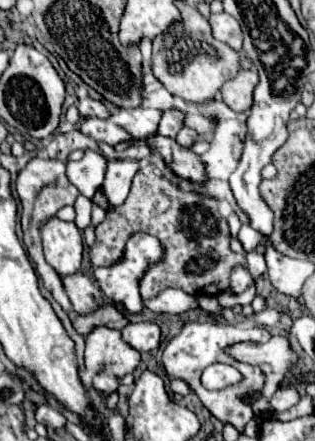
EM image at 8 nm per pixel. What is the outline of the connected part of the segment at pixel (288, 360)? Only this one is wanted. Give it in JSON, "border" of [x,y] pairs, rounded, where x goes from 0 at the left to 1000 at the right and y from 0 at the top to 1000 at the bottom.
{"border":[[[911,755],[867,760],[848,778],[765,778],[740,782],[727,791],[733,810],[752,810],[752,819],[797,823],[829,832],[848,864],[822,900],[803,909],[803,937],[816,946],[854,946],[867,937],[867,923],[848,914],[860,896],[879,887],[886,868],[905,859],[905,850],[943,828],[949,810],[924,787]]]}

